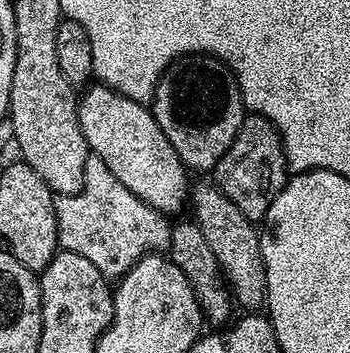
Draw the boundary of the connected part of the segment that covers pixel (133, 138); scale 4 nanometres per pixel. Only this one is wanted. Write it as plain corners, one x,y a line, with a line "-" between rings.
90,84
81,91
78,99
80,128
90,153
100,156
108,164
108,172
128,188
144,204
167,216
178,214
188,202
188,171
176,156
176,148
168,144
168,136
156,124
153,109
149,105
128,100
128,96
117,94
112,88
101,84

